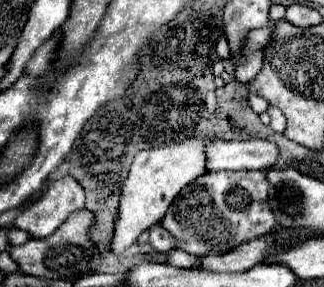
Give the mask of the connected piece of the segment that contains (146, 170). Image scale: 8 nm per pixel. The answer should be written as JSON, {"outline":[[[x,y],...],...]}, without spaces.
{"outline":[[[197,137],[197,139],[183,141],[183,143],[145,149],[145,151],[139,151],[139,155],[135,155],[129,175],[121,187],[113,241],[109,245],[109,249],[115,255],[119,255],[127,247],[131,247],[145,229],[159,223],[163,219],[167,207],[171,205],[171,201],[179,195],[179,191],[183,187],[187,187],[191,181],[195,181],[197,177],[207,173],[205,155],[203,155],[205,141],[207,141],[207,137]]]}

